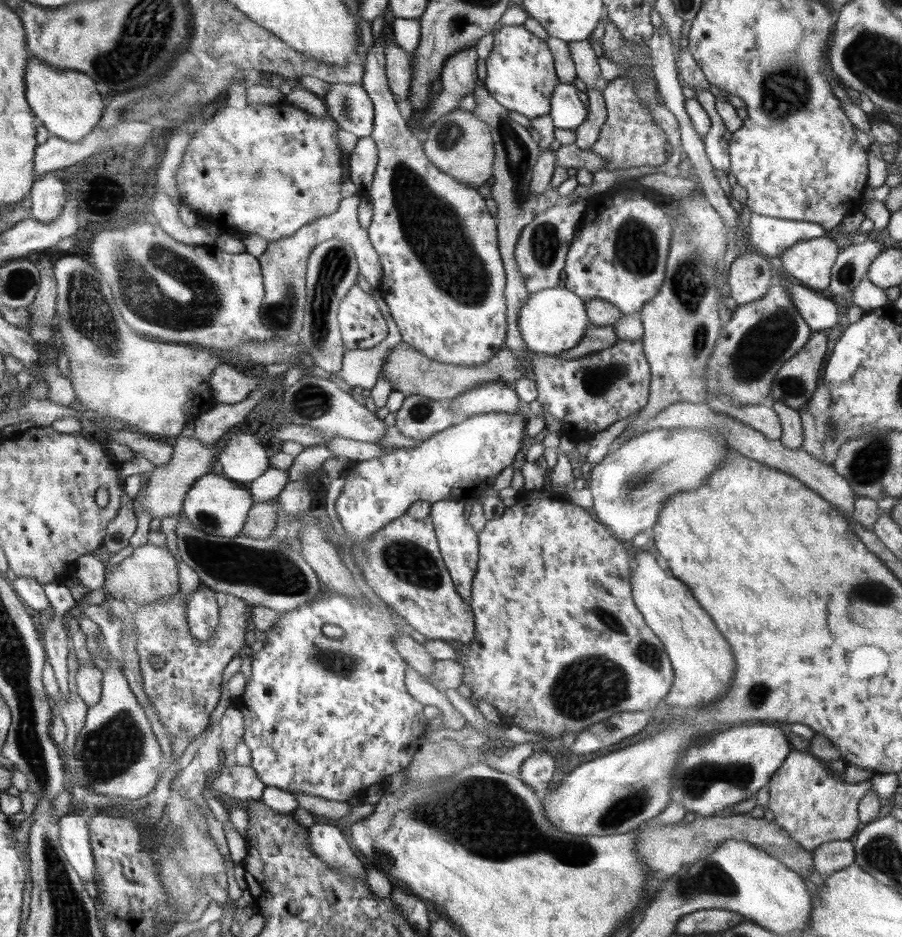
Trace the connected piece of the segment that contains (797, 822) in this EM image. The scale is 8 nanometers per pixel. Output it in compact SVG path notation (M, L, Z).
M792 749L784 763L770 777L768 786L769 802L767 808L774 814L774 822L782 827L804 850L813 851L818 845L832 840L849 840L860 826L858 805L860 799L873 791L869 779L861 783L848 784L834 778L832 771L822 761L808 752Z

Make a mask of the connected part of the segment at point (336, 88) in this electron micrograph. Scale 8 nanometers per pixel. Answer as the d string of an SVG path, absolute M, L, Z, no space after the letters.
M331 83L322 99L327 114L338 123L340 129L352 132L358 138L371 136L374 107L363 85Z

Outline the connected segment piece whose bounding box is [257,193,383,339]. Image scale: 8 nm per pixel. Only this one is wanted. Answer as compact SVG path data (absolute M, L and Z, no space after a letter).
M354 193L343 198L337 211L328 216L319 216L313 223L300 227L292 236L269 242L264 255L257 260L261 265L262 284L264 286L264 300L260 308L260 320L264 328L275 334L275 338L285 339L289 334L299 333L303 328L305 316L305 302L307 299L306 272L307 263L312 249L326 240L338 239L346 242L354 249L359 275L364 278L372 288L378 288L383 276L380 257L372 247L368 231L359 223L358 205L360 194Z

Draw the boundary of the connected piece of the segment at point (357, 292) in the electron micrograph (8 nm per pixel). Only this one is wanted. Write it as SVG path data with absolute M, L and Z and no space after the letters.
M355 285L342 299L336 316L346 348L369 349L380 344L388 326L373 295Z

